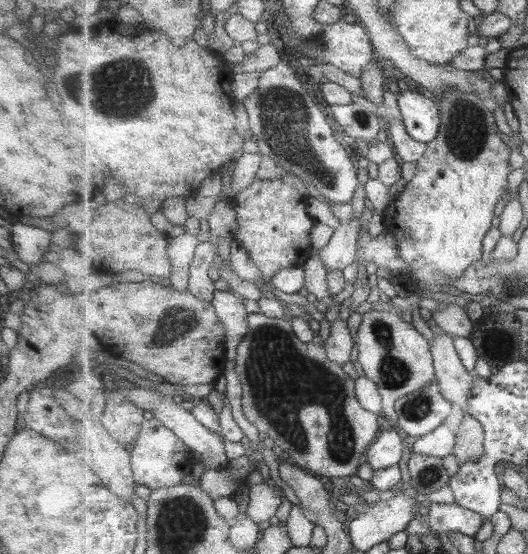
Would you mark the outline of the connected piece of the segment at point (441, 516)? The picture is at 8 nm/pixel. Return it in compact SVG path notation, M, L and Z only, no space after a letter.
M431 503L427 516L433 534L444 537L453 531L475 536L486 523L481 514L461 507L457 503L447 505Z

